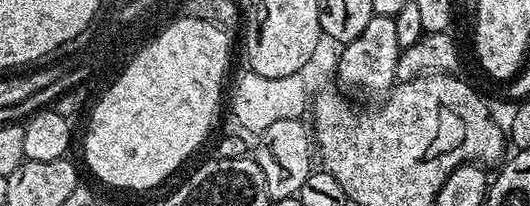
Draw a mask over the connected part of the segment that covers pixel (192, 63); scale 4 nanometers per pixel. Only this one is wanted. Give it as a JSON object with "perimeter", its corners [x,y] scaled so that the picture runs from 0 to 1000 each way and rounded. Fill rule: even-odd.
{"perimeter":[[[351,87],[334,97],[334,117],[323,121],[323,146],[302,184],[292,218],[279,223],[270,257],[255,286],[247,335],[242,340],[234,379],[226,383],[225,413],[209,451],[202,456],[196,495],[189,500],[187,529],[179,534],[164,578],[166,636],[158,650],[158,767],[166,782],[166,806],[174,820],[174,845],[189,883],[198,883],[204,903],[221,903],[226,922],[287,922],[300,883],[309,883],[377,704],[385,689],[385,665],[400,631],[400,587],[408,573],[408,529],[415,515],[415,451],[425,451],[423,354],[430,340],[430,272],[434,238],[426,228],[421,155],[406,146],[400,126],[387,121],[379,97]]]}

